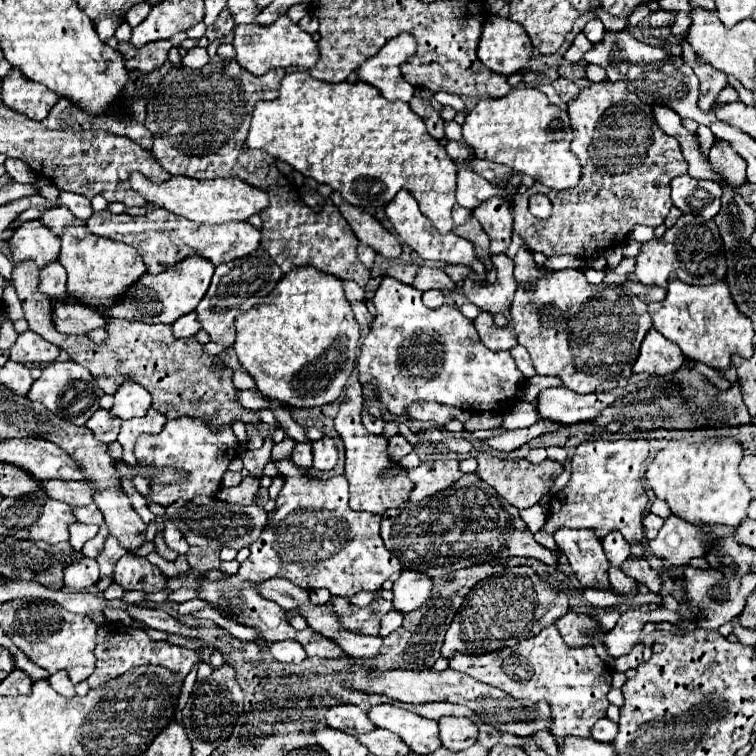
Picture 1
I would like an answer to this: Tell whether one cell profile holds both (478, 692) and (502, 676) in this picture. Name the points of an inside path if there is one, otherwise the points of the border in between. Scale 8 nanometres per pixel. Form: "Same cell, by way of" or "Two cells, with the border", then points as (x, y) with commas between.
Two cells, with the border (460, 672), (466, 673), (469, 677), (473, 677), (473, 679), (481, 683), (498, 687), (511, 697), (519, 699)

